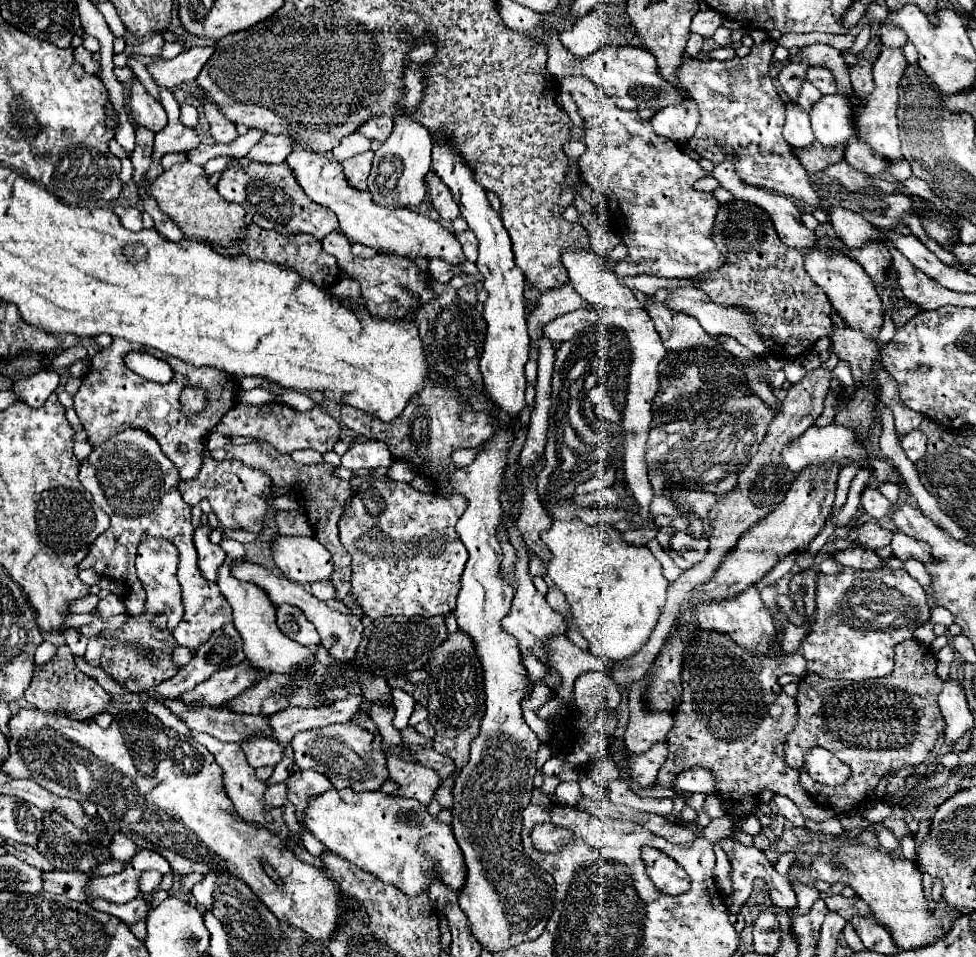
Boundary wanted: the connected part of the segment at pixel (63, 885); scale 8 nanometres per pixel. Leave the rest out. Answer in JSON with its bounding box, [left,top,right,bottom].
[43,871,89,901]

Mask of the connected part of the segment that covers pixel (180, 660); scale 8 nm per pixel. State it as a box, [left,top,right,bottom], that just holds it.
[173,647,195,667]

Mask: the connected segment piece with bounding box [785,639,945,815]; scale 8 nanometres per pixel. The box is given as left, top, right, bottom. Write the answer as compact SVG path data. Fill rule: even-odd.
M909 639L909 641L903 641L901 645L895 647L895 669L893 669L891 675L881 677L877 681L877 691L869 691L869 687L865 687L863 683L831 681L831 679L821 679L817 675L805 675L799 681L799 695L797 695L799 719L797 719L795 729L787 735L785 761L787 761L789 767L799 771L801 787L817 803L833 805L829 809L833 809L837 815L857 811L859 805L865 805L869 801L867 797L871 797L873 789L877 787L877 783L883 777L887 777L887 775L891 775L891 773L895 773L903 767L913 767L913 765L927 761L937 739L945 731L945 721L943 721L939 705L937 705L937 697L941 693L943 681L935 675L935 665L937 665L937 659L925 645L921 645L915 639ZM813 747L827 749L841 763L851 767L851 775L843 785L829 787L829 785L817 783L809 777L809 773L803 769L803 765L805 765L807 751L813 749Z

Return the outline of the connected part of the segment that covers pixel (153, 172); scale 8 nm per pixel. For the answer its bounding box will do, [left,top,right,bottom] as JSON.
[143,87,199,187]

